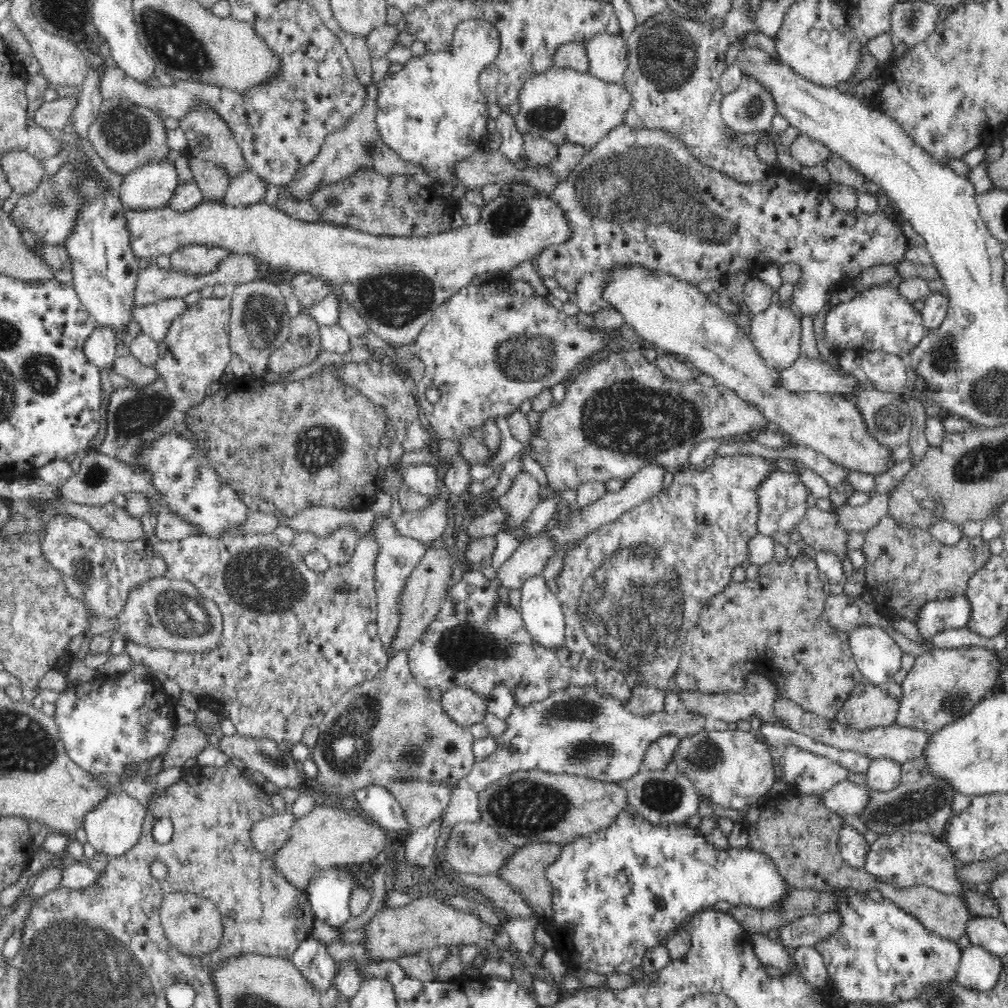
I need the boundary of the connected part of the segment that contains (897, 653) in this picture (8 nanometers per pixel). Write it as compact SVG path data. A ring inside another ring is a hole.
M858 626L848 630L853 661L864 681L874 685L888 684L901 668L902 650L884 629Z

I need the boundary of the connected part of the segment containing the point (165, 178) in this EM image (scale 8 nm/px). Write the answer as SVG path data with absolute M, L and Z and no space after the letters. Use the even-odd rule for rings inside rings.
M164 157L123 175L118 196L127 210L154 210L168 207L179 186L176 164Z

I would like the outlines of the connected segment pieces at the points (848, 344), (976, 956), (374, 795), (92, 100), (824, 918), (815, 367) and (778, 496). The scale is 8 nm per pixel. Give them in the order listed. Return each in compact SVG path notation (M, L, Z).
M889 283L872 286L870 289L857 292L856 296L844 302L830 306L822 326L824 344L828 344L832 354L838 355L844 350L884 350L907 358L910 350L924 335L925 326L921 313L906 302Z
M978 944L961 950L956 979L966 989L989 992L1000 980L1003 971L1001 957Z
M375 784L363 786L355 790L354 796L364 814L392 835L400 830L411 828L404 817L405 812L400 803L387 791L386 787Z
M90 68L83 82L83 87L78 92L79 98L76 108L68 118L70 130L82 139L88 138L92 122L96 120L100 104L104 99L99 91L99 78L100 76L95 73L95 70Z
M838 911L820 915L804 915L794 919L788 926L778 928L780 944L787 948L814 946L820 940L836 935L843 926L842 915Z
M800 357L790 368L779 371L778 389L789 392L838 393L853 398L860 382L842 369L834 370L823 359Z
M778 469L768 473L755 487L757 498L758 518L756 520L756 531L758 535L771 536L779 532L791 533L798 528L800 520L804 518L808 505L807 487L798 479L797 474L781 472Z

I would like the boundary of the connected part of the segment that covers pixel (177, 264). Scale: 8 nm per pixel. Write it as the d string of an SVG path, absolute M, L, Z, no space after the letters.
M205 244L179 246L170 255L171 268L178 271L200 275L213 271L218 261L230 251L222 247Z

